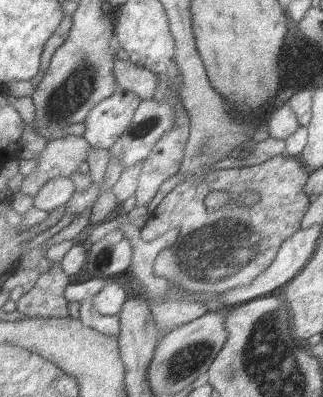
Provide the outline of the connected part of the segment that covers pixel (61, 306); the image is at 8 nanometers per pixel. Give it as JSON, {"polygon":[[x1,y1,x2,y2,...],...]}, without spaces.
{"polygon":[[60,263,52,267,50,273,38,277,30,291,16,303,16,313,22,319,64,319,70,317,68,301,64,297,70,279,62,273]]}

